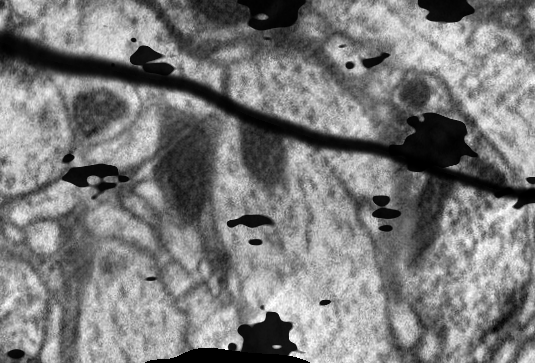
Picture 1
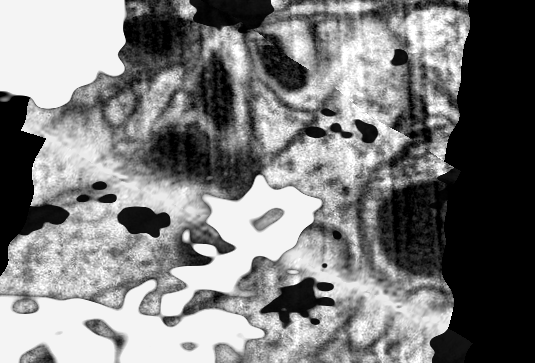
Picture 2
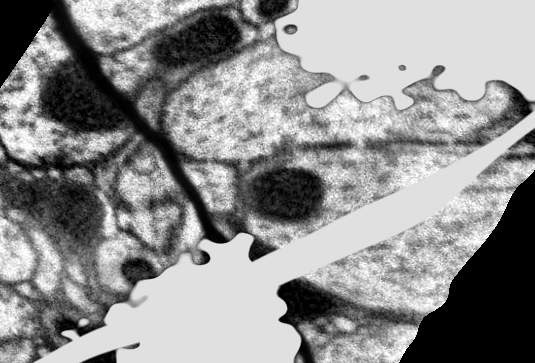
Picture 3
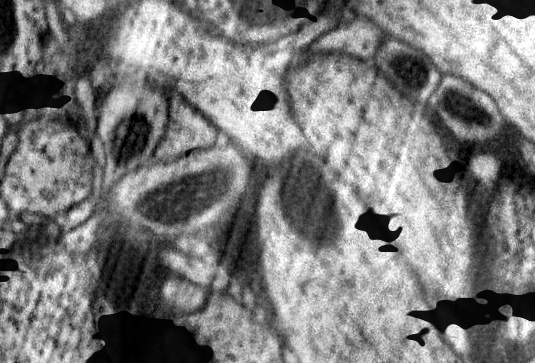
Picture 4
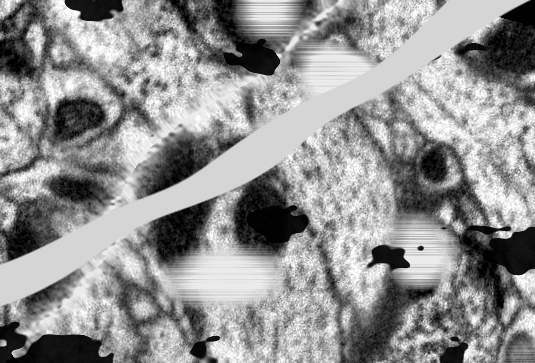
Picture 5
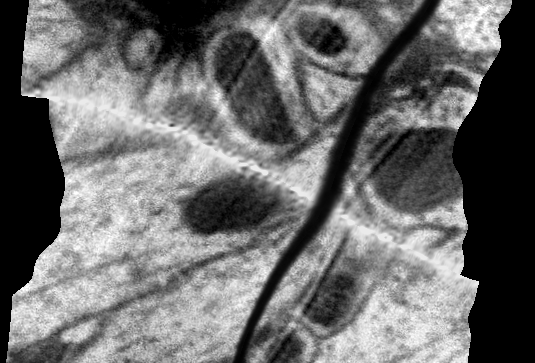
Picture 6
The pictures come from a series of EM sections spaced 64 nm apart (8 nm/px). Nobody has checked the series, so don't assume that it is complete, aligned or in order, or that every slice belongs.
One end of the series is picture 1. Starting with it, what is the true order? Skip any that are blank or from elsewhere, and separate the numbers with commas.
1, 5, 2, 4, 6, 3

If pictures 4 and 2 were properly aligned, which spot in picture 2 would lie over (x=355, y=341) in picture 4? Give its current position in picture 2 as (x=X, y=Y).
(x=69, y=269)

